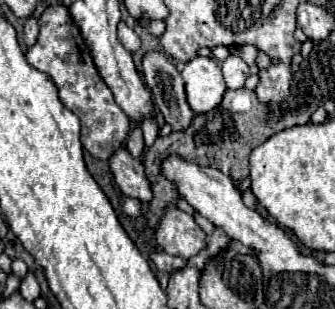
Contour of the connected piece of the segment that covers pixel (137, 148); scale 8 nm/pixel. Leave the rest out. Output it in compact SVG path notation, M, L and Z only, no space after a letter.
M140 127L132 129L130 135L128 135L128 141L126 141L126 151L132 155L132 157L140 157L142 151L144 151L144 141L142 141L142 131Z

